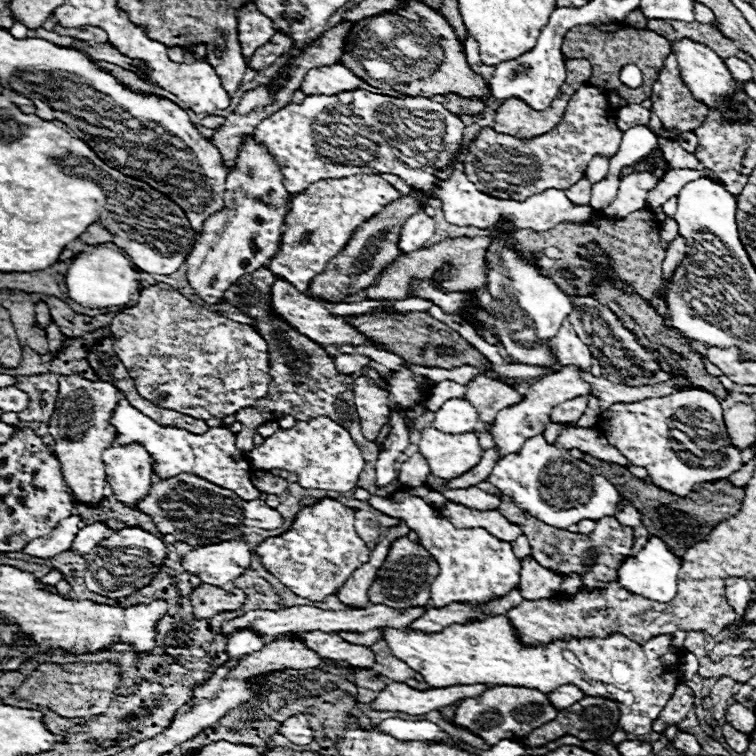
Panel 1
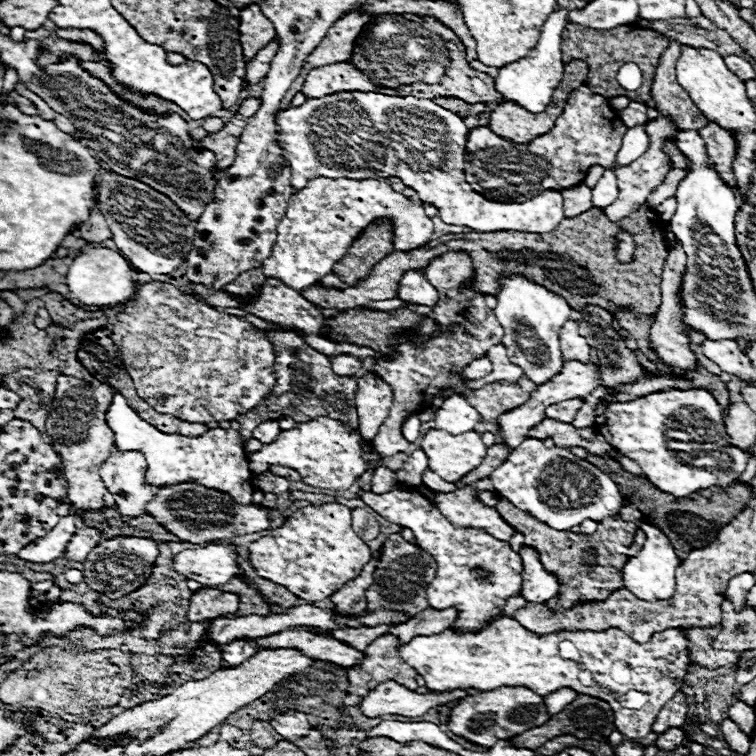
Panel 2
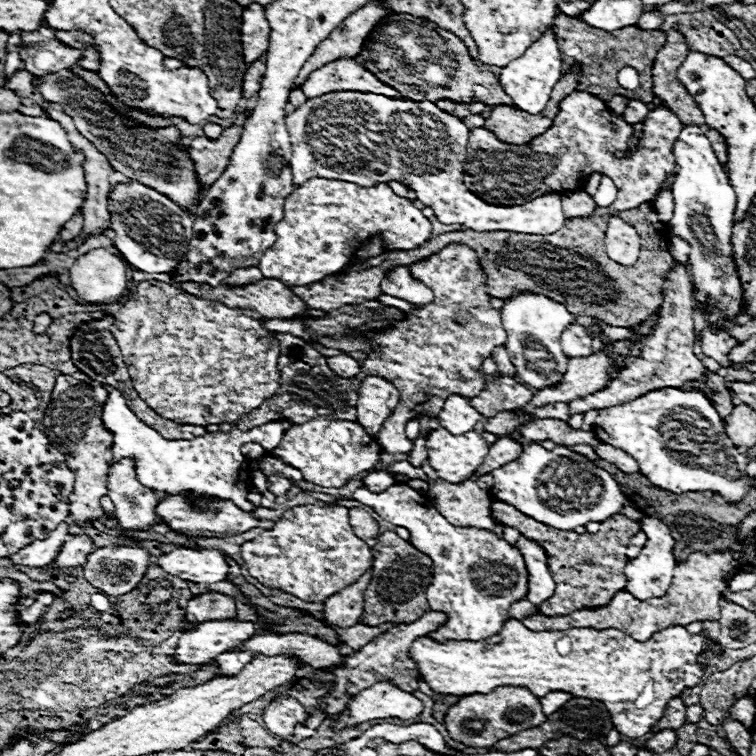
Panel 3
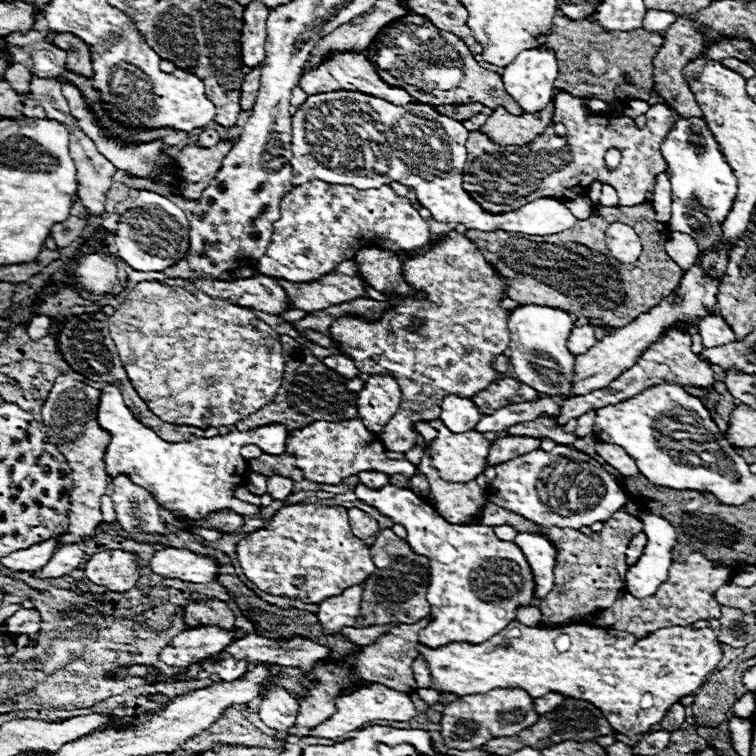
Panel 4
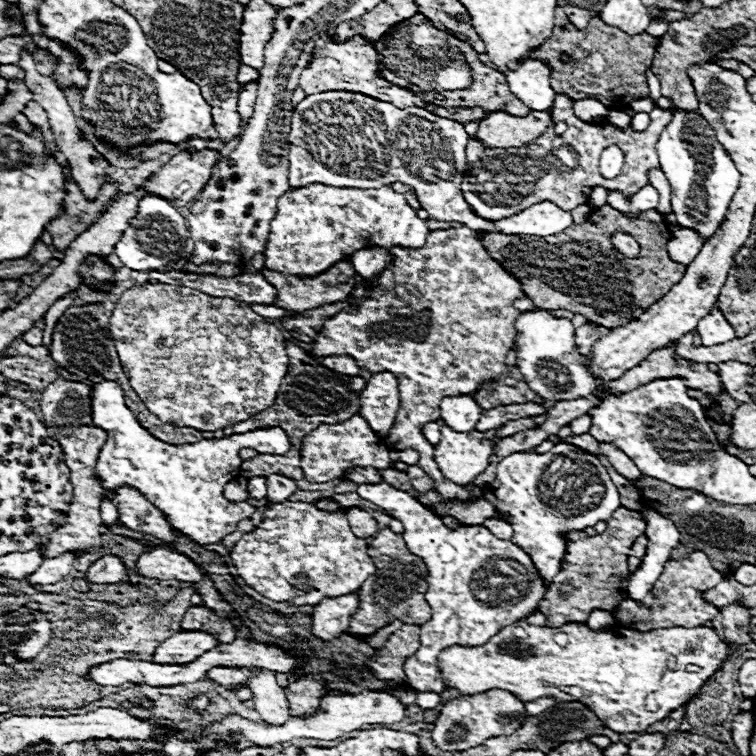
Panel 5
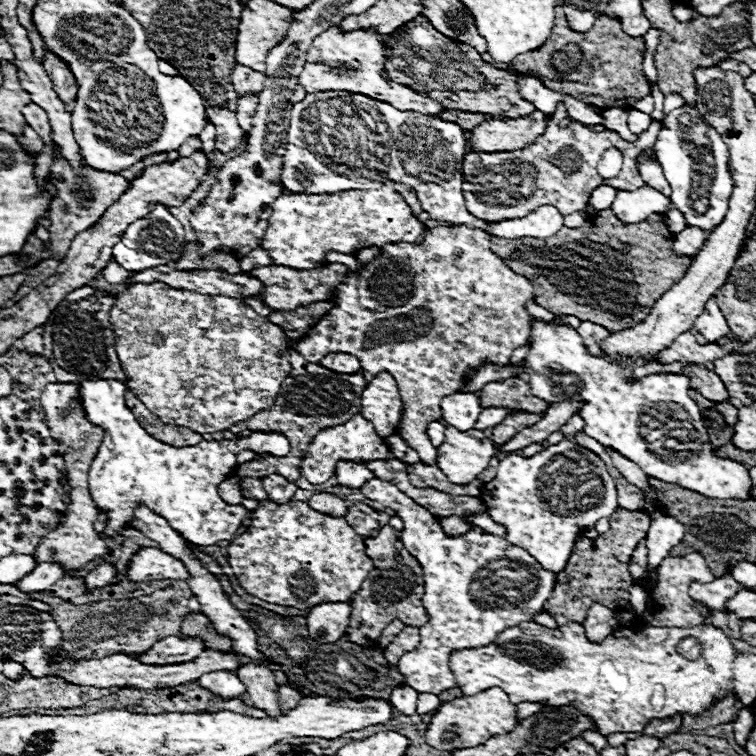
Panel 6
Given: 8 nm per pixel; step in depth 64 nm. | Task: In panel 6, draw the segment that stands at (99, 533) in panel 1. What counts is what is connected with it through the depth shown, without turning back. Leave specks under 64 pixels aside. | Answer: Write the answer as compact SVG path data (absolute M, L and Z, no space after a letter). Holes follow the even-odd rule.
M40 562L32 570L32 574L26 574L18 582L18 588L28 594L30 592L44 592L44 590L48 590L50 584L56 584L64 574L66 574L66 570L58 562Z

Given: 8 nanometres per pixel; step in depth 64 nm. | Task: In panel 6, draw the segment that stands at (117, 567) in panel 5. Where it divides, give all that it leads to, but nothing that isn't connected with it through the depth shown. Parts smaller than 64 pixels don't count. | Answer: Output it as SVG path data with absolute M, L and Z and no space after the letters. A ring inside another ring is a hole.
M104 562L104 564L98 564L94 570L90 570L88 576L84 578L84 582L88 588L102 588L102 586L110 584L114 576L116 576L116 566Z

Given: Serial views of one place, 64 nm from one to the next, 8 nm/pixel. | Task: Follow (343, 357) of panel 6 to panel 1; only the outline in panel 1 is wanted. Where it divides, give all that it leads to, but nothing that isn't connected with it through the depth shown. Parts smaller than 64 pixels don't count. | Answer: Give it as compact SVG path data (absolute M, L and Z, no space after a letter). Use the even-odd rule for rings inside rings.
M340 354L338 358L334 358L334 362L336 370L340 370L342 374L354 374L360 372L370 362L370 358L362 354Z

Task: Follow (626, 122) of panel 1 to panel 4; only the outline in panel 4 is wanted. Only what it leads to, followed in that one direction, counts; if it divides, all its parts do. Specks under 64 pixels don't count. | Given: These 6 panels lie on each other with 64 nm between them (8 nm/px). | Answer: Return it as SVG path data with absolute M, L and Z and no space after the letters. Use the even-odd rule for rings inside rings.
M628 102L628 104L624 106L624 116L628 116L628 118L634 120L634 118L638 118L640 114L646 114L648 108L650 108L648 102Z

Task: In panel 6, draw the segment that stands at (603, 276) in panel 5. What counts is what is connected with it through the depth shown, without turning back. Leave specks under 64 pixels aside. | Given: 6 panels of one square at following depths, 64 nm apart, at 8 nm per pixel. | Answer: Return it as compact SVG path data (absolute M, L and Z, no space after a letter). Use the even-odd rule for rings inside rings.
M610 208L590 216L580 228L564 226L552 238L508 240L490 236L490 250L500 256L510 270L532 282L536 302L542 308L554 314L590 320L608 328L611 333L630 328L642 320L650 312L652 304L682 280L694 258L674 256L672 244L674 238L662 214L650 214L644 222L628 226L626 222L620 222ZM626 244L630 244L630 250ZM608 248L622 252L610 252ZM536 266L544 270L534 274Z

